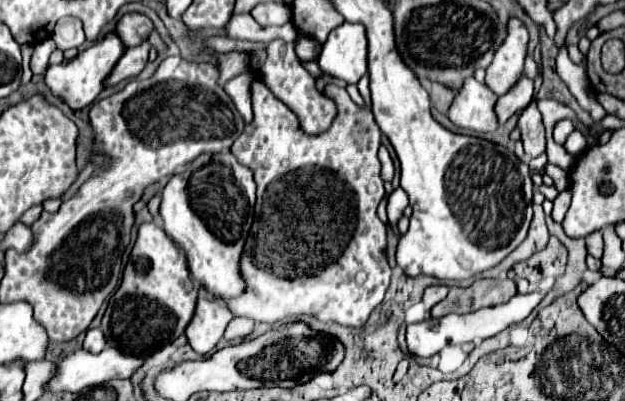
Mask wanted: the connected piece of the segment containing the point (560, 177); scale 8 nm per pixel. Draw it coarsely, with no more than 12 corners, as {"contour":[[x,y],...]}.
{"contour":[[547,162],[545,173],[551,176],[559,192],[569,187],[568,172]]}

